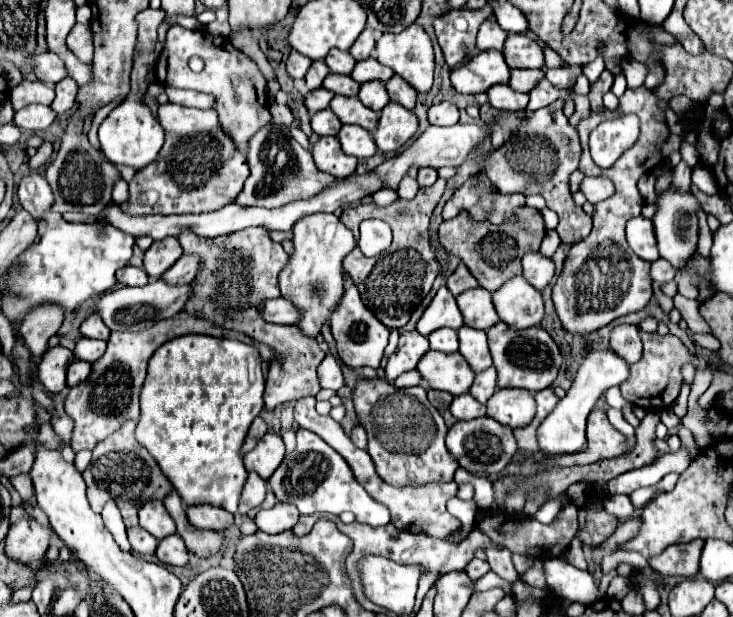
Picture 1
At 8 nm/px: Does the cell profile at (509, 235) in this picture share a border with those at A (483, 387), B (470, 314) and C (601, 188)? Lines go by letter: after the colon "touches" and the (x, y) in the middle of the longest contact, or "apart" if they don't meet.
A: apart
B: touches (484, 288)
C: apart

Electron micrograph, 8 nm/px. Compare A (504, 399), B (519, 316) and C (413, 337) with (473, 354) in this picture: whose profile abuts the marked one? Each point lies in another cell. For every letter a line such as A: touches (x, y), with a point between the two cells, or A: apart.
A: apart
B: apart
C: apart

